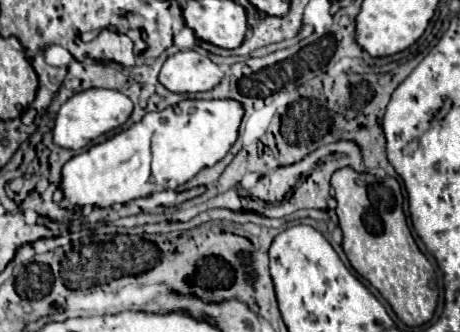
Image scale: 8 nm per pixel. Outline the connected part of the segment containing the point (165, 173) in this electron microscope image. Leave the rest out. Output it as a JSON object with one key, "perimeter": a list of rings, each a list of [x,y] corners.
{"perimeter":[[[181,100],[175,106],[169,106],[161,112],[147,112],[141,122],[131,128],[115,134],[113,138],[91,146],[87,152],[73,156],[61,172],[61,188],[65,198],[75,206],[111,206],[117,202],[129,202],[135,198],[149,196],[161,190],[175,190],[181,184],[189,182],[199,170],[215,166],[231,146],[237,142],[239,126],[243,120],[245,108],[237,100]]]}

